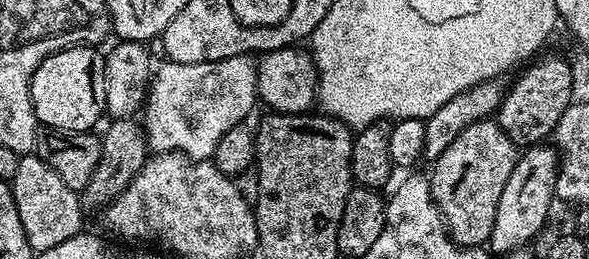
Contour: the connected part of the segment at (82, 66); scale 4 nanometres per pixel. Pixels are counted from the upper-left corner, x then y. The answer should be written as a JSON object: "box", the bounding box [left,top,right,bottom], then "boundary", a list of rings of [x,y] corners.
{"box":[31,45,105,131],"boundary":[[[93,45],[65,47],[51,53],[31,77],[31,105],[42,128],[93,131],[105,111],[105,60]]]}

